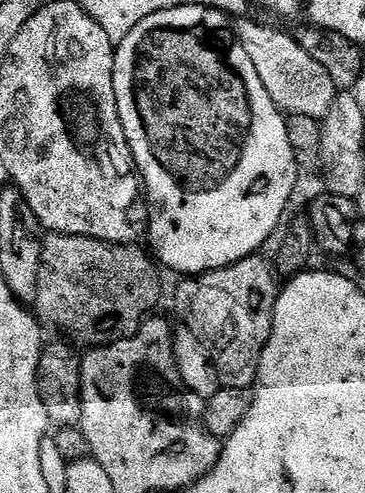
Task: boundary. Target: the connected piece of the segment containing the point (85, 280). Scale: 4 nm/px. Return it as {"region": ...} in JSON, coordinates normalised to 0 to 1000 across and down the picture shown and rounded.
{"region":[[[126,475],[112,485],[101,598],[88,613],[99,645],[126,665],[170,671],[192,698],[236,696],[244,708],[362,680],[441,598],[433,535],[395,499],[375,499],[373,491],[285,493],[225,477]]]}

